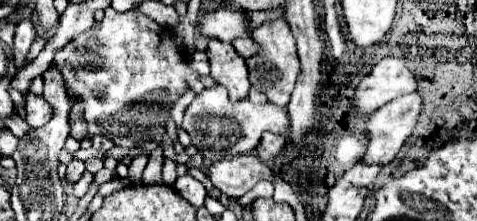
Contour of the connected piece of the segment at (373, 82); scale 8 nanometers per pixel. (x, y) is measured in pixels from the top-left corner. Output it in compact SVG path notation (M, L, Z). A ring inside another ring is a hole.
M385 56L373 70L361 80L355 92L355 104L351 114L369 114L383 104L399 98L403 94L417 90L417 78L407 68L405 58Z

